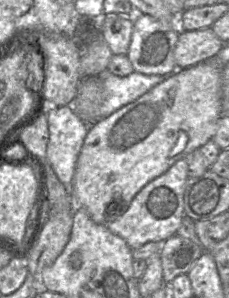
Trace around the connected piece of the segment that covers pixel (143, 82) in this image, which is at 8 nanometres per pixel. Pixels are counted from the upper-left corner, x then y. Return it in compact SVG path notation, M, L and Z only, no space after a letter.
M108 70L101 72L98 77L104 88L100 119L105 119L123 106L134 102L166 79L166 76L145 75L137 72L126 77L118 77Z

